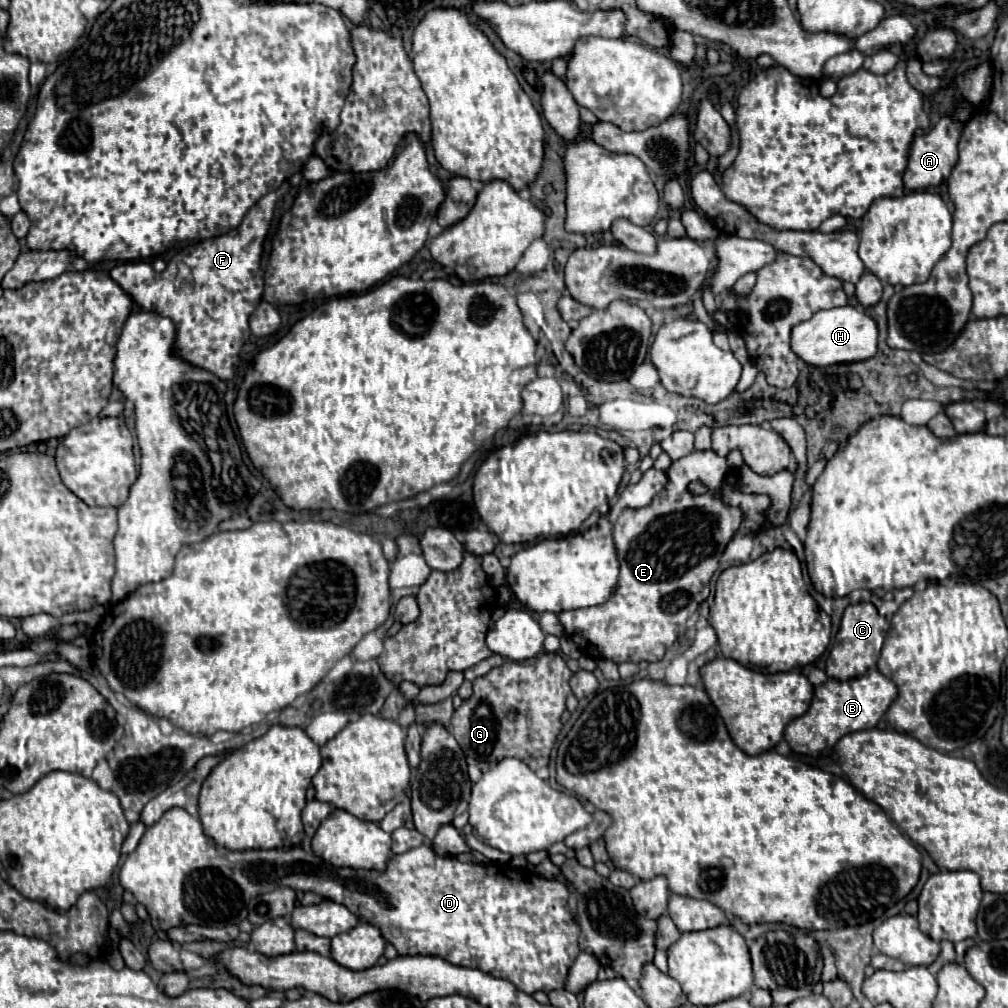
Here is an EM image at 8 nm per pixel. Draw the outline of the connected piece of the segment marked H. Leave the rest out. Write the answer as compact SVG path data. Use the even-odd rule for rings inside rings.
M855 306L821 310L813 318L793 326L791 350L803 362L807 362L809 366L815 366L815 368L861 362L861 360L875 356L875 352L877 352L877 326L861 308L855 308Z

